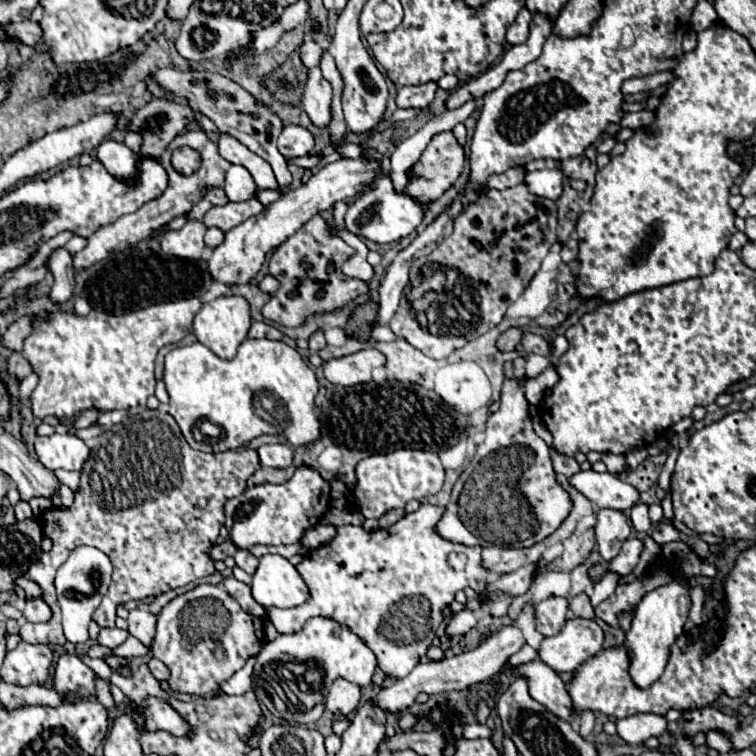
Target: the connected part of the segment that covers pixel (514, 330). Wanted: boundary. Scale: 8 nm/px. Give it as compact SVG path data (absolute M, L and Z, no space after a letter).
M510 327L510 329L506 329L506 331L500 335L500 339L498 339L496 345L498 345L500 351L512 351L512 349L520 343L522 335L524 335L524 329L522 329L522 327Z

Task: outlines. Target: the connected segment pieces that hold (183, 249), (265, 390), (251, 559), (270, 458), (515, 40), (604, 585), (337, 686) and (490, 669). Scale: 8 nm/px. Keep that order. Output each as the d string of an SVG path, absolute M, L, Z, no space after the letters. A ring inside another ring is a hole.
M190 219L182 229L164 233L160 241L160 249L172 257L200 259L204 251L204 233L206 233L206 225L202 221Z
M246 339L240 343L238 353L234 359L226 361L214 355L208 347L202 343L192 343L188 347L176 347L170 353L166 353L164 361L164 383L166 391L170 395L168 413L176 419L176 423L182 429L184 439L190 443L190 447L198 451L226 451L234 447L246 445L250 439L260 437L264 433L284 433L292 445L302 445L318 439L320 431L320 419L316 417L314 397L318 393L318 381L314 377L314 371L310 365L300 357L300 353L290 347L284 341L272 341L272 339ZM198 419L208 419L210 423L220 427L218 437L208 437L206 441L194 439L194 425Z
M244 549L234 555L234 561L236 561L236 565L238 565L240 569L244 569L248 575L252 575L252 573L256 571L256 567L258 567L258 557L254 557L250 551L244 551Z
M270 443L270 445L258 447L258 455L260 455L260 463L262 463L264 467L282 469L282 467L292 465L292 455L294 455L294 451L292 451L288 445Z
M526 7L520 9L516 21L514 21L514 23L508 27L508 31L506 31L506 41L508 41L510 45L520 45L520 43L524 43L524 41L528 39L530 21L532 21L532 13L530 13Z
M608 572L598 583L594 584L593 594L590 596L592 606L597 607L602 601L606 600L614 593L619 576L614 572Z
M336 679L330 687L330 693L326 697L326 709L334 715L350 715L358 709L360 703L360 687L346 681Z
M506 625L500 631L496 631L494 635L490 635L484 643L480 643L476 649L472 651L464 651L452 657L444 657L444 661L438 663L420 663L416 665L404 679L398 679L392 687L388 689L380 689L380 693L376 693L374 703L378 707L382 707L384 711L406 711L418 693L428 693L428 695L436 695L436 693L444 693L444 691L454 691L454 689L466 689L474 683L480 681L488 681L494 675L498 675L498 671L502 669L502 663L514 655L516 651L520 651L526 645L526 639L522 635L522 631L516 625Z

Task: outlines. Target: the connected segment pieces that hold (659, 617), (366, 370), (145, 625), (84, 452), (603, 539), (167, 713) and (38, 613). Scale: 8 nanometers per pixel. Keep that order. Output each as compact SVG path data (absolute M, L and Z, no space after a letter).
M676 579L670 581L668 585L660 585L660 587L652 589L638 603L634 623L632 623L630 631L626 633L626 641L624 641L628 655L630 655L630 675L638 687L646 689L662 675L662 671L666 667L666 659L670 655L670 645L684 631L684 623L688 619L690 605L692 605L692 601L690 601L688 587L684 587Z
M364 349L340 359L330 359L324 363L324 377L332 385L358 385L372 379L372 369L382 367L386 357L376 349Z
M138 607L130 611L126 621L128 621L128 633L134 635L138 641L142 641L146 647L150 647L156 631L156 615L152 615L146 607Z
M54 433L50 437L36 437L34 449L36 449L38 461L50 471L56 471L56 469L80 471L82 463L90 457L90 449L76 435Z
M600 509L596 515L598 525L596 525L596 541L598 541L598 551L604 561L612 561L622 543L630 535L630 521L622 511L610 511L610 509Z
M146 699L144 707L146 707L144 729L148 729L148 731L164 729L174 735L188 735L190 733L190 727L186 725L186 721L168 703L164 703L160 699Z
M28 599L24 603L24 611L22 613L32 623L42 623L42 621L50 619L50 615L52 615L50 607L46 607L46 603L42 599Z

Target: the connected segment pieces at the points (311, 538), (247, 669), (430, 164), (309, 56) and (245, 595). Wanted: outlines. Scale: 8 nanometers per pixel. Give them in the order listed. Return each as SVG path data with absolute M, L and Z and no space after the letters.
M314 525L304 533L300 539L300 545L306 549L318 549L326 543L330 543L336 537L336 527L334 525Z
M250 657L248 661L246 661L246 665L238 671L238 673L234 673L224 685L222 685L222 689L224 689L224 693L228 693L228 695L242 695L242 693L246 693L246 691L250 691L252 689L252 667L254 667L254 663L256 663L256 657Z
M448 131L446 145L428 145L416 167L418 179L410 179L406 191L416 199L436 201L458 179L464 167L464 149Z
M306 39L300 45L300 59L306 67L316 67L320 63L320 55L322 55L322 47L316 41Z
M224 577L222 585L224 585L224 589L240 603L240 607L242 607L246 613L252 613L252 615L256 615L256 617L264 617L264 615L266 615L264 607L254 601L248 585L244 585L242 581L238 581L238 579L234 579L234 577Z

